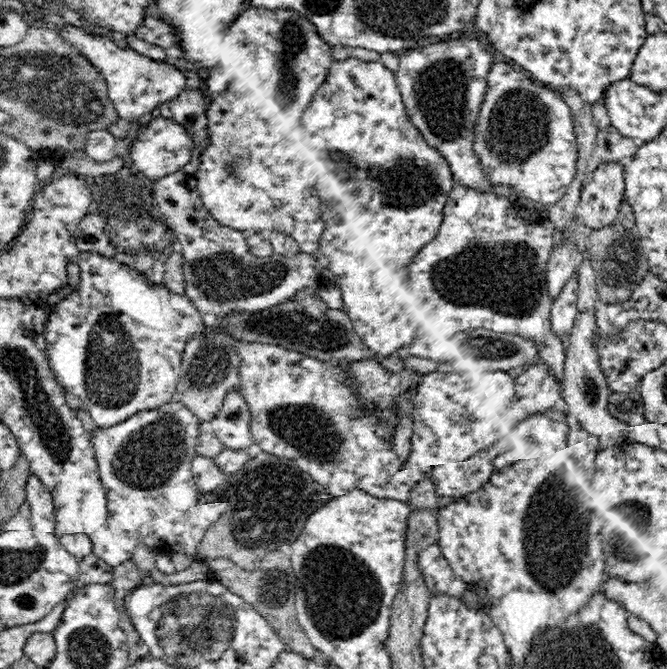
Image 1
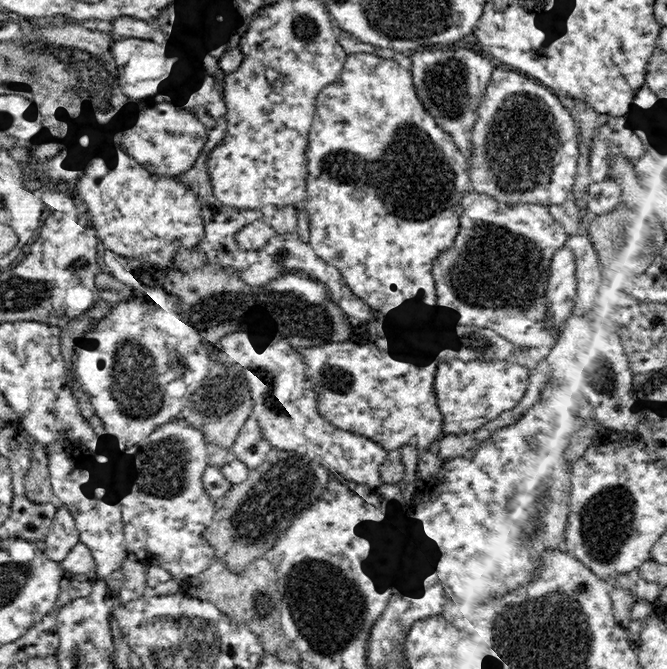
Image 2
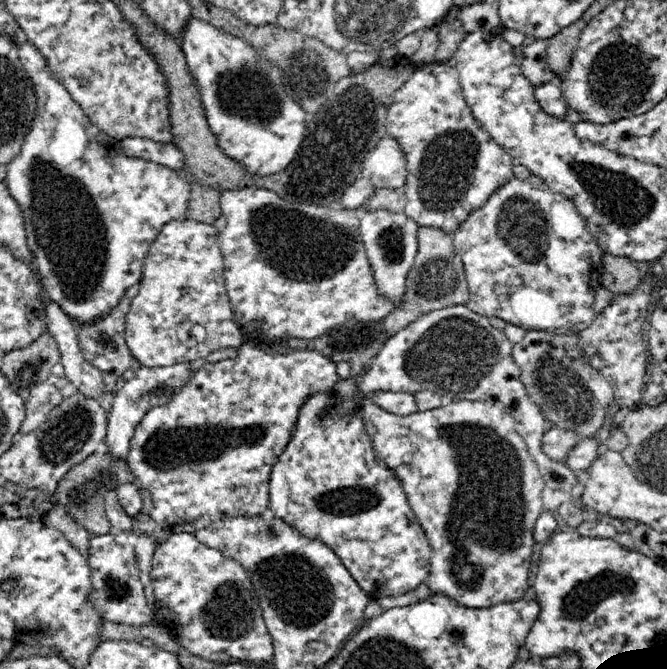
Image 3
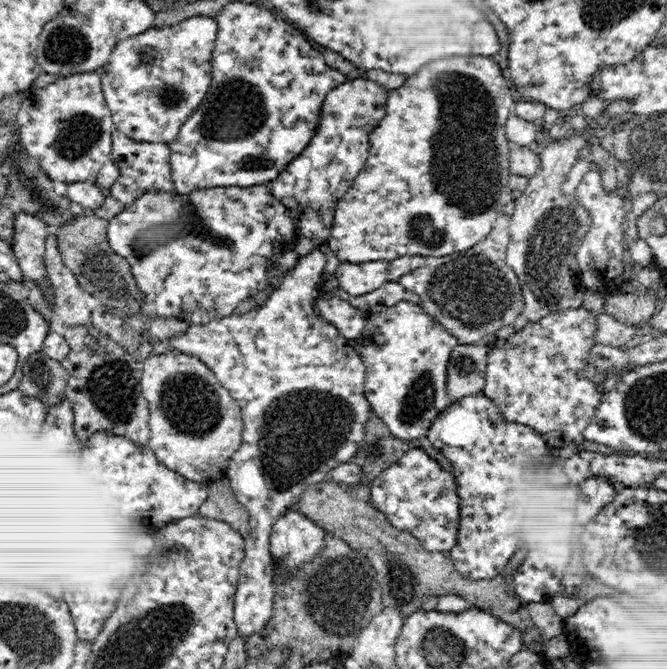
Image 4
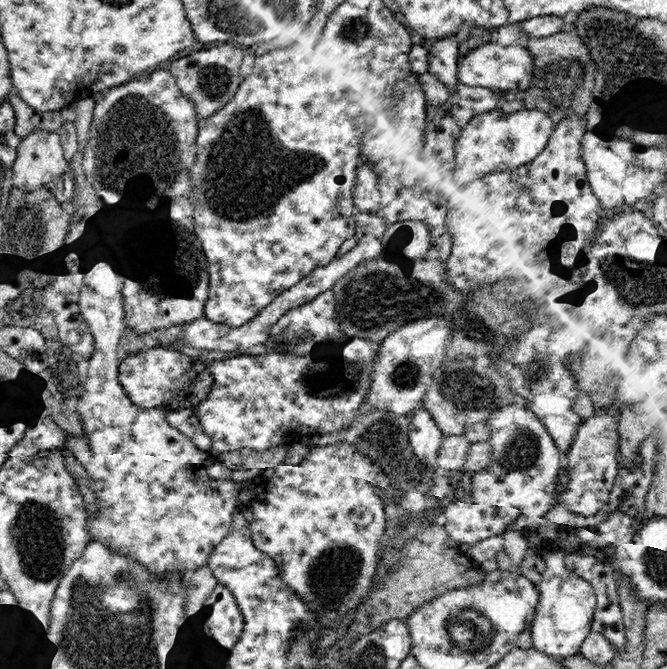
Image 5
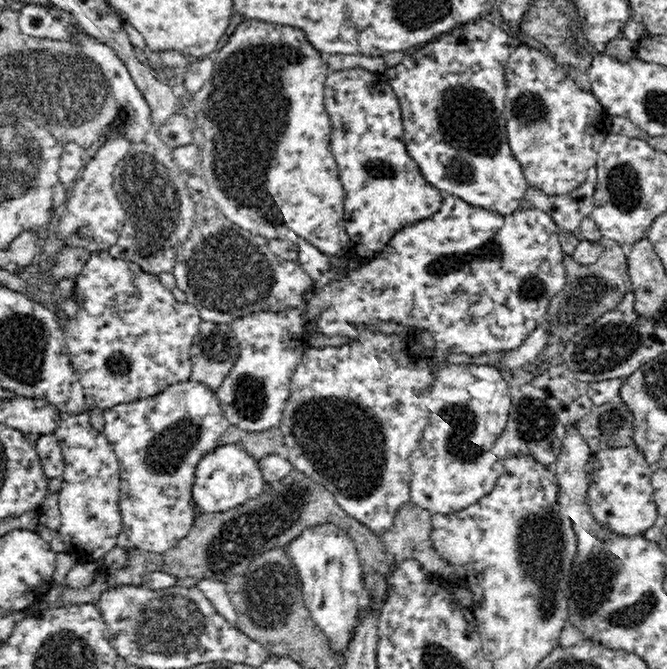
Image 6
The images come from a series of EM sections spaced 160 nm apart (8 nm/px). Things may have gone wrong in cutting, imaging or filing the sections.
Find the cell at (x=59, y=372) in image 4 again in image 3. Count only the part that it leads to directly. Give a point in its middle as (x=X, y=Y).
(x=23, y=368)

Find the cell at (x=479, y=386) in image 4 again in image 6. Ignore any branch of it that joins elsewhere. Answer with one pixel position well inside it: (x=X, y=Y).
(x=215, y=350)

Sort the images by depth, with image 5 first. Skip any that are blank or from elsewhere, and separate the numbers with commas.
5, 2, 1, 3, 6, 4

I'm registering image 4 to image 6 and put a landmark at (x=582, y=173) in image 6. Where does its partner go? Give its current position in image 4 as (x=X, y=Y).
(x=119, y=126)

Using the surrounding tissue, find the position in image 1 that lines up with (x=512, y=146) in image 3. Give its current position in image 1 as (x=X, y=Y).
(x=84, y=446)

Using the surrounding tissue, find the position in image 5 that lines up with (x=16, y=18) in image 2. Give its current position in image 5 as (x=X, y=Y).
(x=651, y=25)

